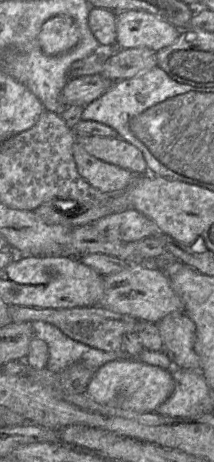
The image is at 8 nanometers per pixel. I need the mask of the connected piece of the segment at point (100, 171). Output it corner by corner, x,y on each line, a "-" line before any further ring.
76,141
73,144
73,157
80,176
103,193
122,191
136,177
129,170
92,156

